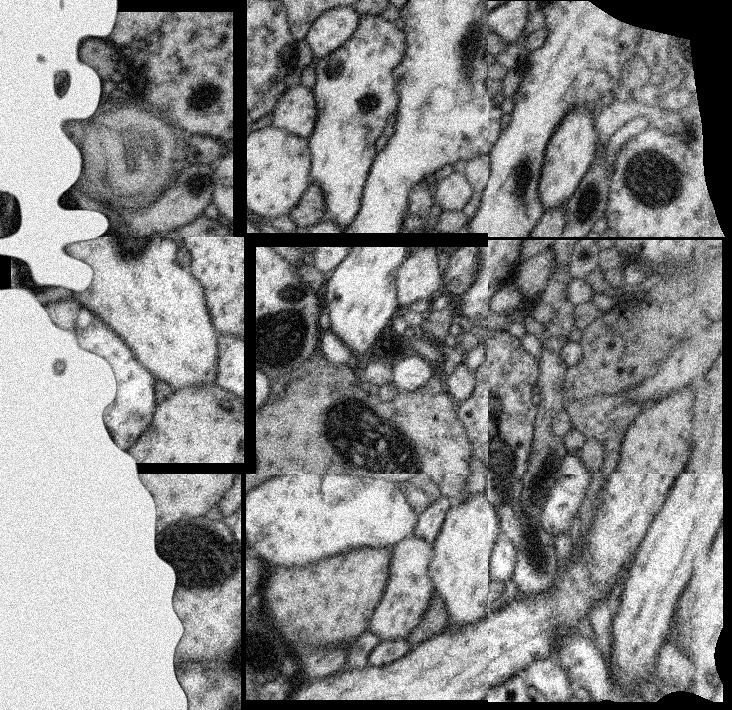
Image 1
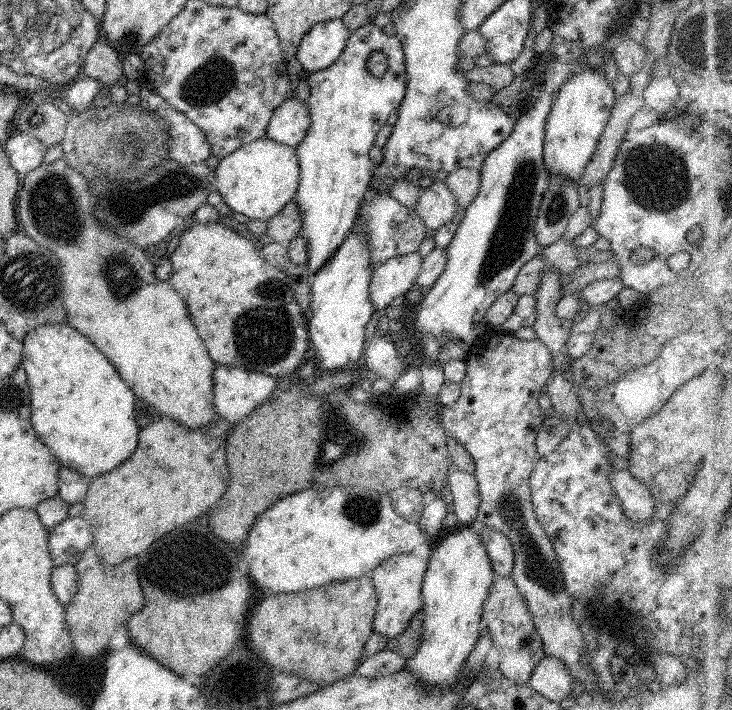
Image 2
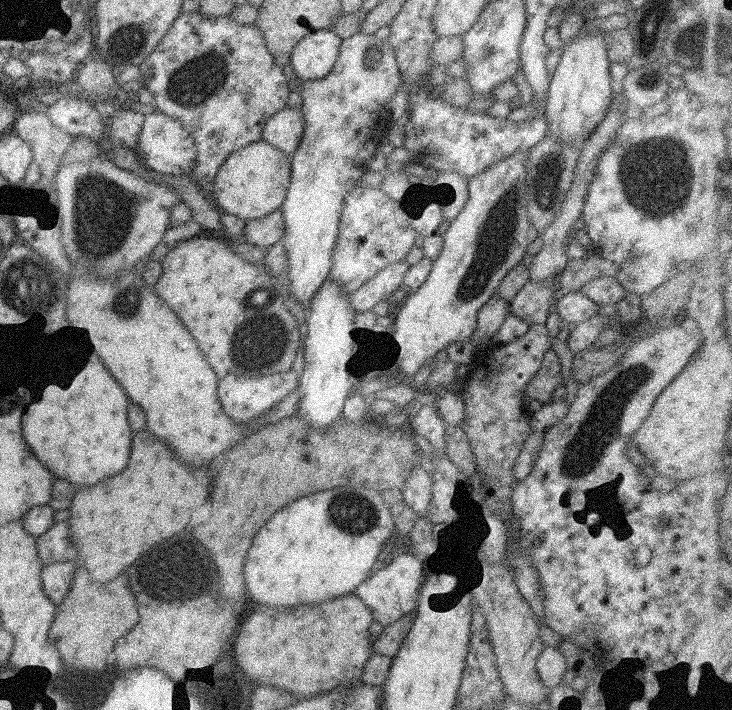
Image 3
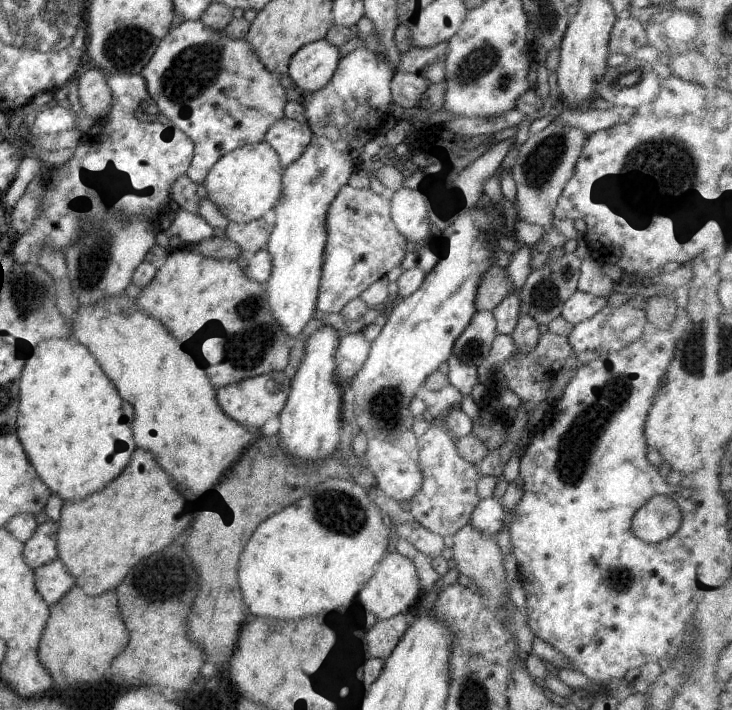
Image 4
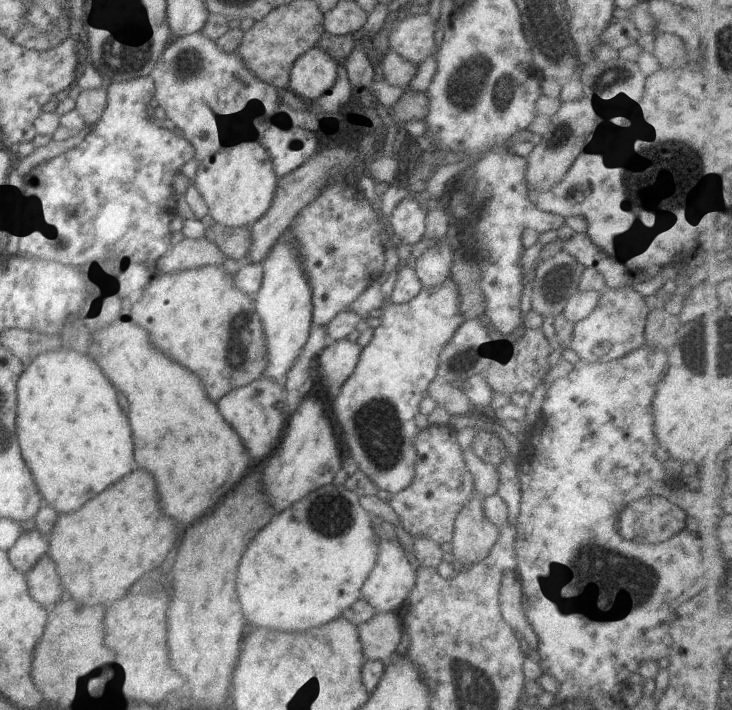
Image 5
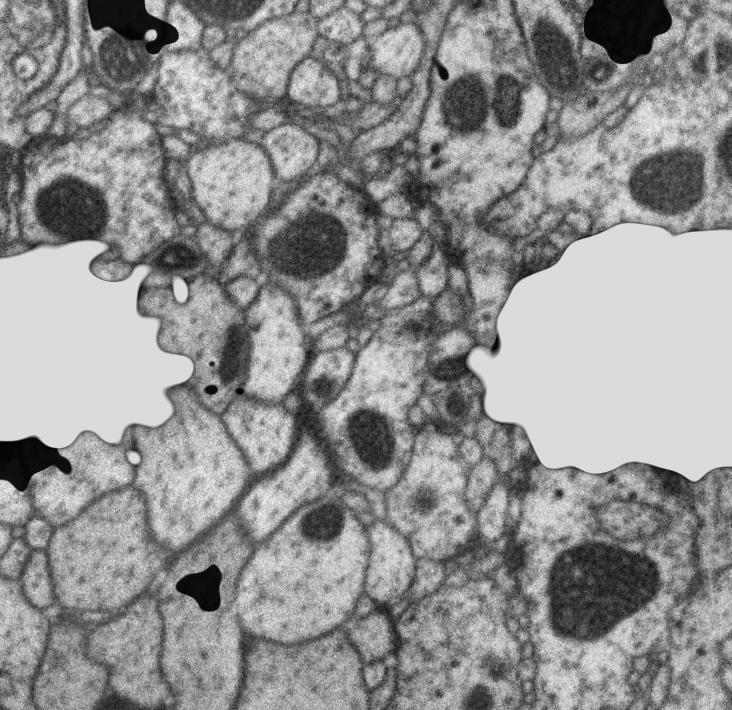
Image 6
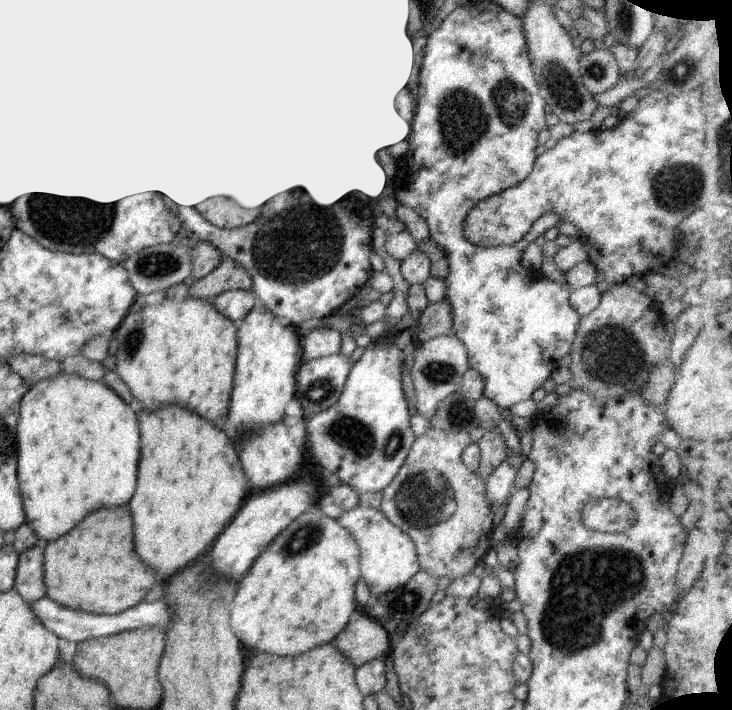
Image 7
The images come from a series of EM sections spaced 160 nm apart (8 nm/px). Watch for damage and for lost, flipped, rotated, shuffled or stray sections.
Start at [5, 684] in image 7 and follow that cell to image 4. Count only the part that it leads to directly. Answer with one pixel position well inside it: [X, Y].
[3, 584]

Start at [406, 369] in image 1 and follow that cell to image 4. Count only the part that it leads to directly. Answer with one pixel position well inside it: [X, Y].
[350, 356]

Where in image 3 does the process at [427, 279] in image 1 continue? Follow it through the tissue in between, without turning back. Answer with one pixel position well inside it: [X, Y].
[364, 299]

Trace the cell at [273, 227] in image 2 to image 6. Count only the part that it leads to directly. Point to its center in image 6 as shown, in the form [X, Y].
[215, 244]

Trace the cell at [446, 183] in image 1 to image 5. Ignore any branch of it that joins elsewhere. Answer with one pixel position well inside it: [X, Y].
[407, 223]

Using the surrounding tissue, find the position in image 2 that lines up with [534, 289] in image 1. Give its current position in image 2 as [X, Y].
[545, 287]

